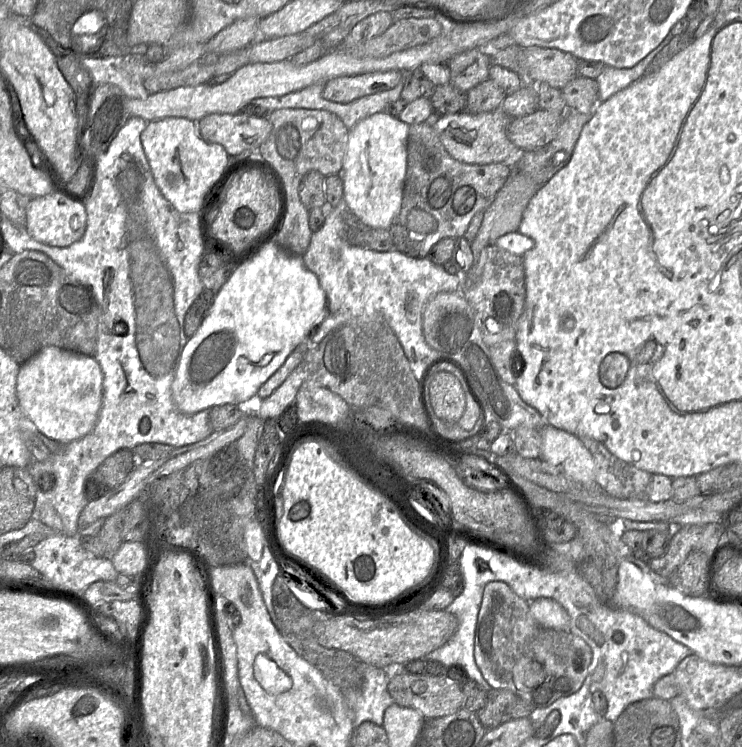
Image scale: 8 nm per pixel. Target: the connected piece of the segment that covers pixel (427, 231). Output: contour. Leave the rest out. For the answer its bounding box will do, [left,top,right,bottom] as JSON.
[389,124,512,258]

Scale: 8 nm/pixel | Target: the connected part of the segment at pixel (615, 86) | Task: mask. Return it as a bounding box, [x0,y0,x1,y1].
[595,33,675,102]

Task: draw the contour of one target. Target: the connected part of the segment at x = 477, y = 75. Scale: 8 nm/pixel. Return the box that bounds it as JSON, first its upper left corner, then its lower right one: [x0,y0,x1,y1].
[448,49,490,94]

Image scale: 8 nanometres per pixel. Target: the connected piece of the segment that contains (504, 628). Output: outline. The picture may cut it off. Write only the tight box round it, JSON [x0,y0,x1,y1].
[474,582,592,709]

